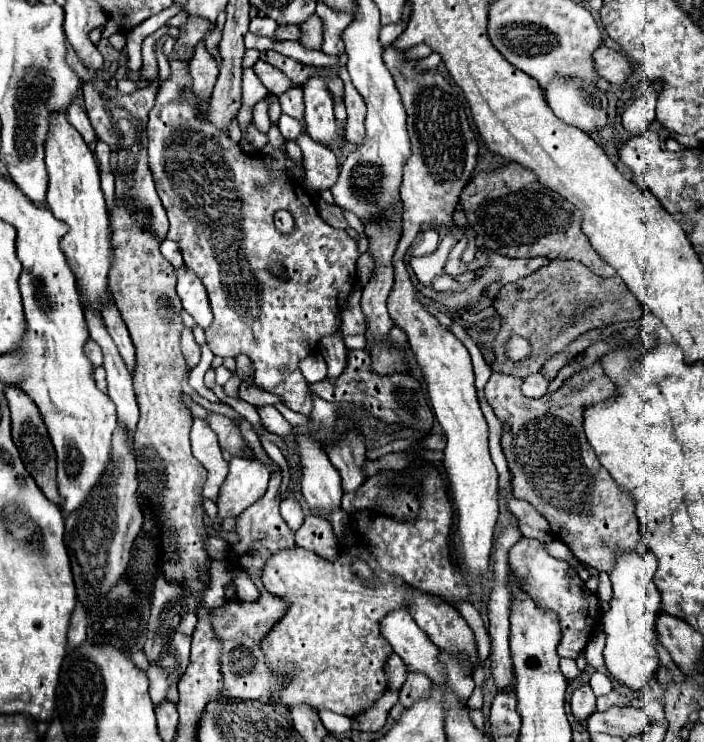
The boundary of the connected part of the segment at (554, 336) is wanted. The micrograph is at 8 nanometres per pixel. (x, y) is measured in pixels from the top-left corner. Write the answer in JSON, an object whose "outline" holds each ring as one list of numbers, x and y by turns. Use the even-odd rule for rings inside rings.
{"outline":[[552,259,534,275,528,275,514,283,506,283,506,287,502,287,498,293,494,307,500,313,502,323,492,343,494,363,490,363,490,369,492,373,502,371,506,375,522,379,540,371,550,357,564,351,574,339,578,339,586,331,606,327,612,323,640,319,644,311,636,297,628,291,628,287,624,287,624,281,618,275,604,279,600,275,594,275,588,267,584,267,578,261,562,259],[514,333,526,337,532,343,532,353,526,361,514,363,502,351,504,343]]}

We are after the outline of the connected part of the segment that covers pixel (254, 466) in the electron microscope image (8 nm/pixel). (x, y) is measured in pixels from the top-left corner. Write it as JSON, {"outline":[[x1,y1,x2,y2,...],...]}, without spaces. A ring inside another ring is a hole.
{"outline":[[230,459,230,471,218,495,218,519,238,517,244,509,256,503,268,487,270,471,256,459]]}

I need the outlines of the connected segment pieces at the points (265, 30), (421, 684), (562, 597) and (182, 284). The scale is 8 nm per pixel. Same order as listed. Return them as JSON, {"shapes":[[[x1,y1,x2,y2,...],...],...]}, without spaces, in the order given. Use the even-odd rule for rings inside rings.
{"shapes":[[[270,17,254,18,250,21,249,31,276,41,274,35,278,24]],[[406,667,406,681,400,689,400,703,404,707,408,707,408,705,412,705,414,699,424,695,428,689,430,689,430,679,426,675,422,675,420,671,412,671,410,667]],[[522,539,512,547,508,555,508,565,510,565,510,571,520,579,524,593,530,595,538,607,554,611,558,615,558,623,562,629,558,655,576,659,576,655,586,647,592,631,596,629,602,617,598,607,598,597,592,595,588,589,584,589,582,579,566,561,550,557,542,547,538,547,534,539],[592,605,594,605,594,611,590,611]],[[186,267,178,269,178,297,182,307,194,317,194,321,206,329,212,323,212,311,202,281]]]}

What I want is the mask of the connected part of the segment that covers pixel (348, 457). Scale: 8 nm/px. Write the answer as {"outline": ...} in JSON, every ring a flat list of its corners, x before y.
{"outline":[[356,433,346,435,338,445,332,445,328,449,328,457,342,477,342,491,344,493,358,491,358,487,366,479,364,475,366,447,362,443,362,437]]}

